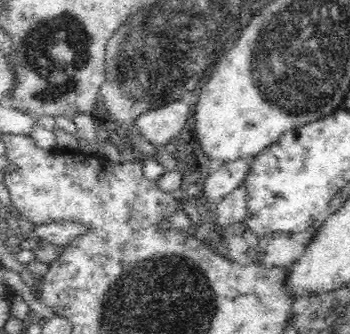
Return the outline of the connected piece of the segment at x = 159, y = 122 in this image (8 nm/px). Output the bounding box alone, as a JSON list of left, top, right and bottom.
[134,100,191,145]

